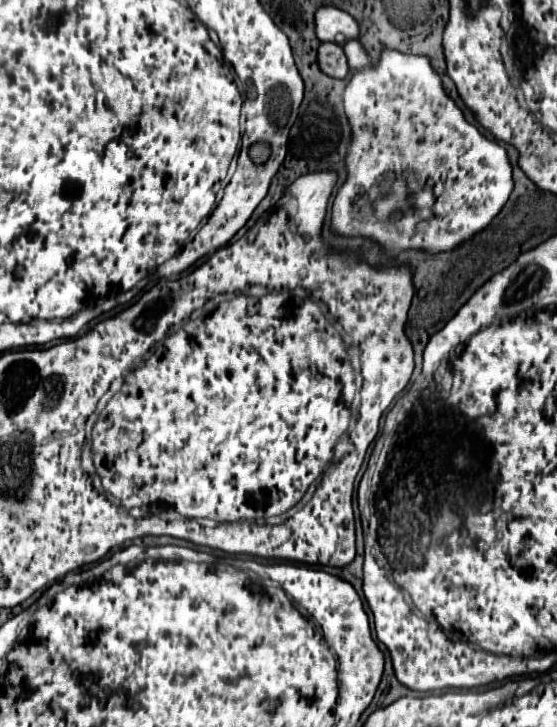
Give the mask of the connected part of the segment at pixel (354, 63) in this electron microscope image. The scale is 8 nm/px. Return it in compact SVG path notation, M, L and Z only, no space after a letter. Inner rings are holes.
M346 40L342 46L346 58L348 58L348 66L350 68L362 68L368 64L368 56L364 52L364 48L360 46L358 40Z

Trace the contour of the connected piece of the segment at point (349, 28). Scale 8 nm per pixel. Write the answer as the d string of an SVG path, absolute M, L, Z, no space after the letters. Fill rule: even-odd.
M322 6L316 10L314 28L318 40L322 42L334 42L336 34L344 34L346 38L358 38L356 20L334 6Z

